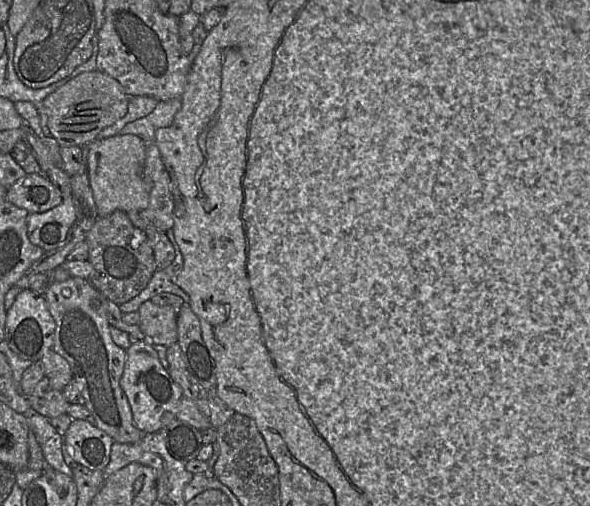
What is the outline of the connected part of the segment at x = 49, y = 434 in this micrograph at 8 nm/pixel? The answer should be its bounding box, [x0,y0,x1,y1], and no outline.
[24,408,73,477]

